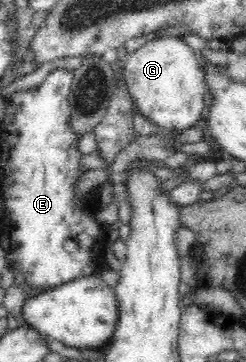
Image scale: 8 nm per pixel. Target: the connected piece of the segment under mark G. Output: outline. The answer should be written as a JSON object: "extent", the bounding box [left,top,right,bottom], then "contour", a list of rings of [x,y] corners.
{"extent":[125,36,206,135],"contour":[[[163,36],[147,41],[125,59],[126,87],[135,107],[161,130],[172,131],[173,135],[201,122],[206,86],[203,68],[197,65],[197,56],[182,37]]]}

